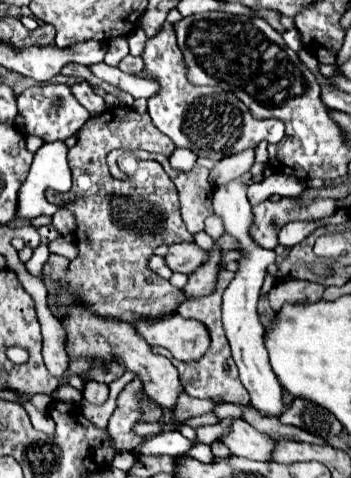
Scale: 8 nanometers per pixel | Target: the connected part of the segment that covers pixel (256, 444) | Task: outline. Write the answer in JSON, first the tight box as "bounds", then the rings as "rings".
{"bounds":[225,420,277,462],"rings":[[[235,420],[231,424],[231,434],[225,438],[225,446],[235,454],[235,456],[243,456],[249,460],[261,460],[261,462],[271,462],[273,460],[273,452],[277,446],[277,440],[257,432],[251,424],[247,424],[245,420]]]}

